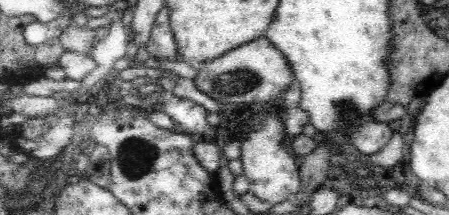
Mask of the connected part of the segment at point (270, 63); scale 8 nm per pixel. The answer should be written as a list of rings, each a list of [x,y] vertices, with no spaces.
[[[262,36],[248,44],[230,50],[219,58],[201,63],[195,84],[216,101],[224,104],[254,102],[276,104],[297,81],[285,55]]]

